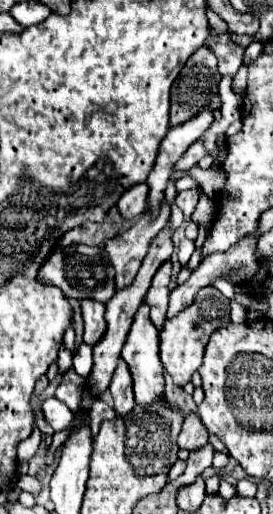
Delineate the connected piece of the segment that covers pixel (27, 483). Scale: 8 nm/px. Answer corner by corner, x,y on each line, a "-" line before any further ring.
22,474
22,476
18,476
18,482
16,482
16,486
18,486
20,490
26,490
26,492
34,494
34,496
38,496
38,494
42,492
42,482
40,482
38,478
34,478
34,476
28,476
28,474

